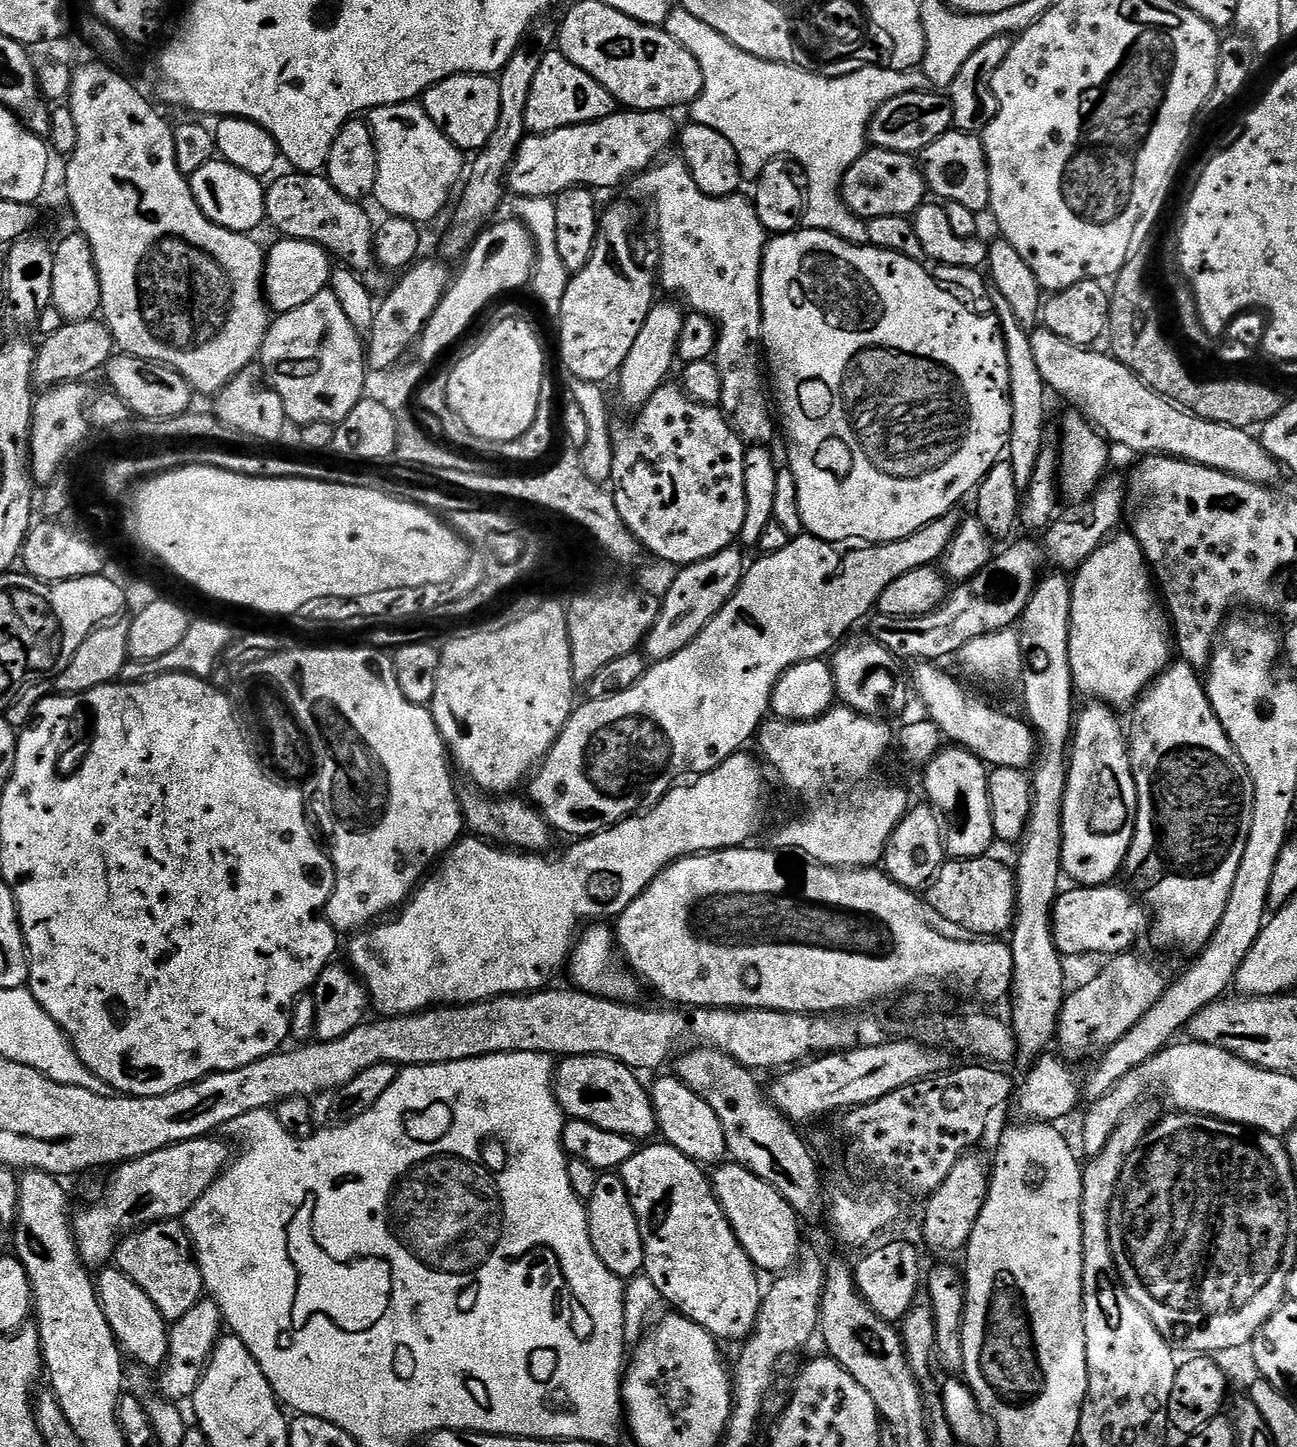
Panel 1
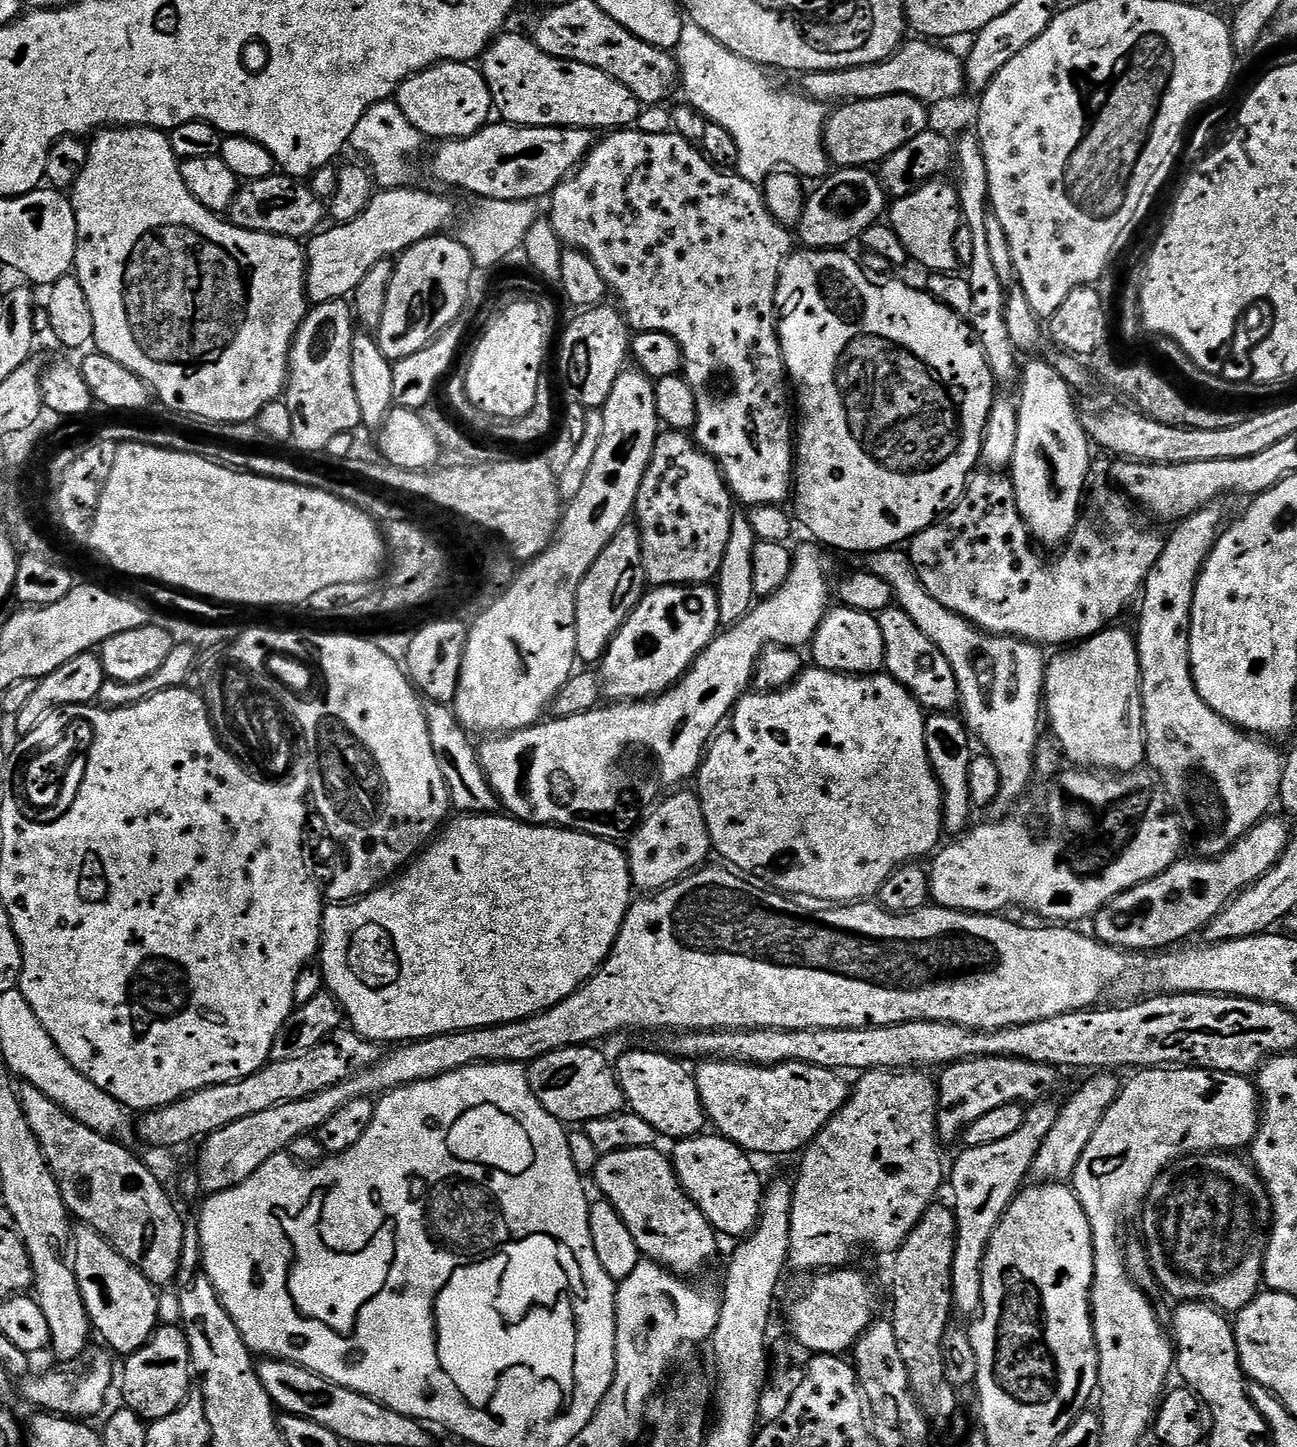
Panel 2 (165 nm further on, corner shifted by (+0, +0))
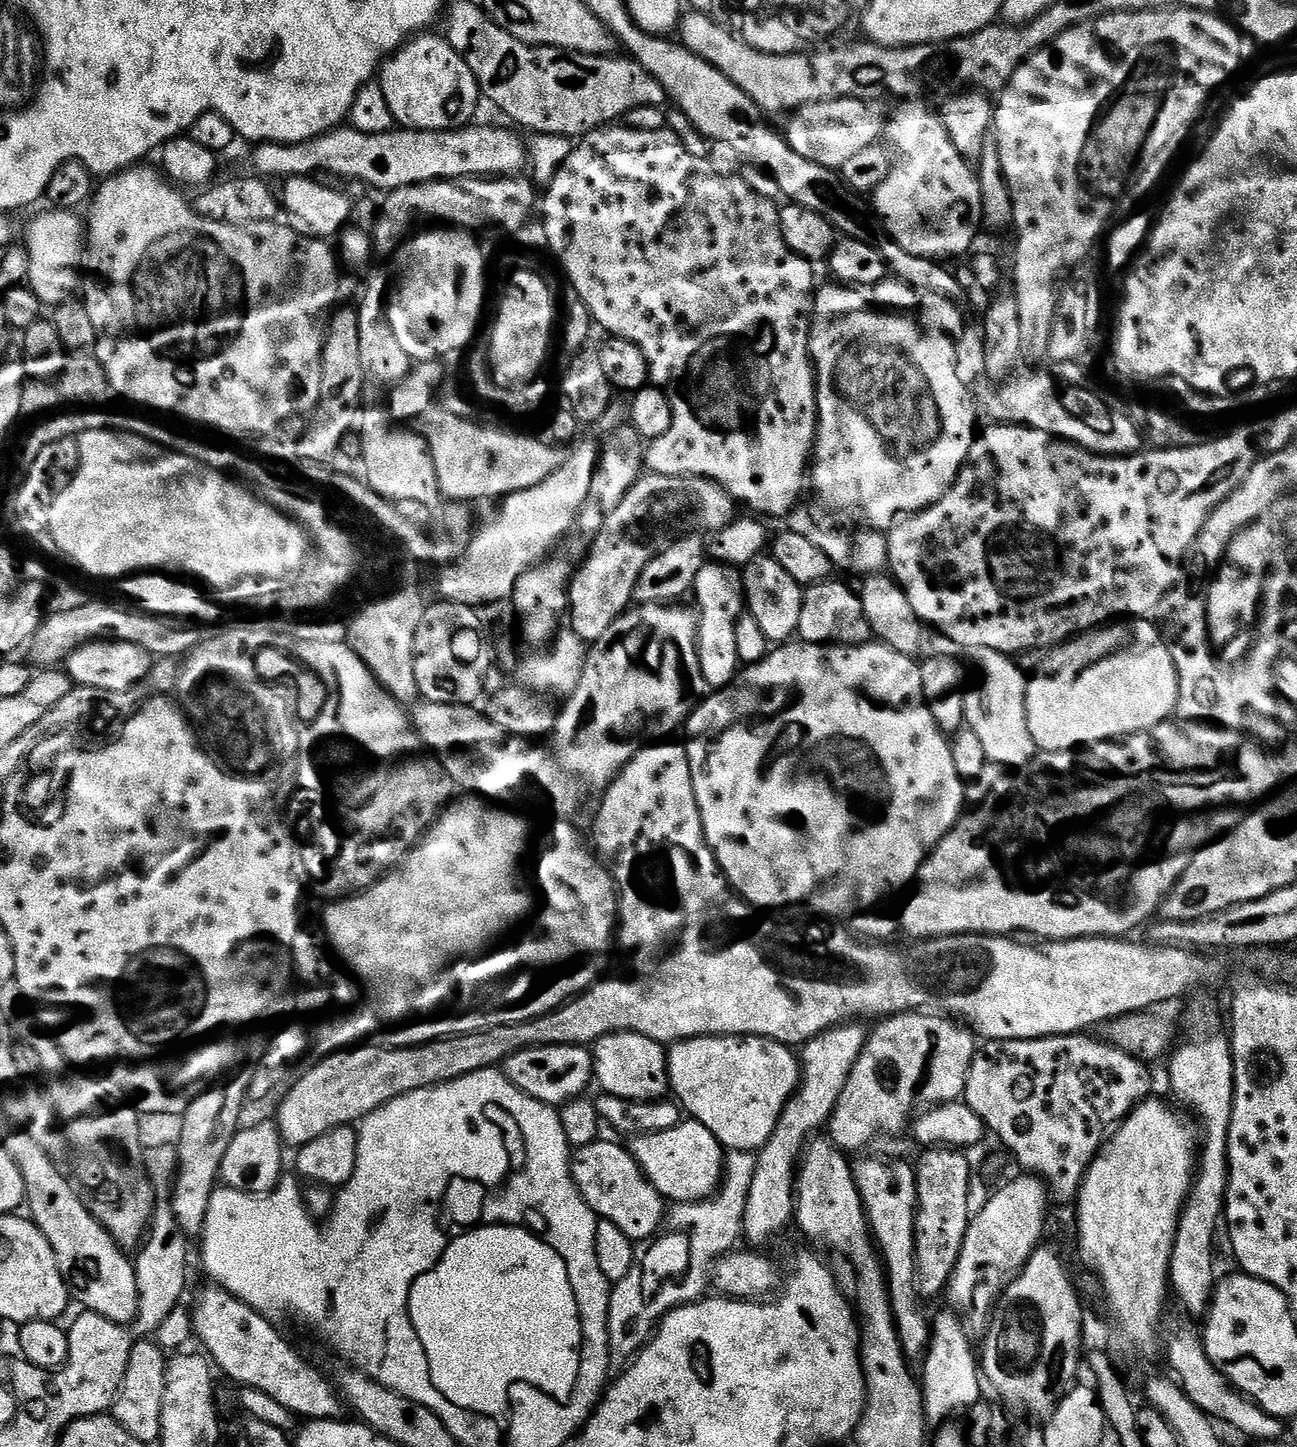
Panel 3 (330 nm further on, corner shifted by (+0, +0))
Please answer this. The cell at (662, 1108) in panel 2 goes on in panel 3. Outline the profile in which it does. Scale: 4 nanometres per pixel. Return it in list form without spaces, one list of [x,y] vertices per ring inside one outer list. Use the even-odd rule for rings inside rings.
[[[615,1032],[596,1041],[591,1054],[595,1083],[600,1083],[607,1095],[627,1100],[662,1100],[669,1095],[665,1045],[637,1032]]]

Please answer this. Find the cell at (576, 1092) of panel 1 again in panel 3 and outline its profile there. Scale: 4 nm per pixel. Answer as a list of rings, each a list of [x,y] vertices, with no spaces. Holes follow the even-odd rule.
[[[546,1046],[527,1048],[518,1054],[510,1054],[502,1065],[502,1074],[518,1090],[543,1104],[563,1106],[569,1100],[583,1097],[594,1080],[592,1054],[584,1046]]]

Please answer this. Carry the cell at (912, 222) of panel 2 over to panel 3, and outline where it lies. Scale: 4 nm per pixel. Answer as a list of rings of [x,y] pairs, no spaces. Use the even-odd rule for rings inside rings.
[[[905,99],[897,103],[900,105],[893,112],[891,109],[887,117],[886,136],[892,139],[891,147],[896,153],[886,182],[882,182],[882,186],[875,190],[874,207],[884,231],[892,237],[894,243],[902,246],[902,250],[927,260],[944,262],[947,256],[962,255],[975,242],[976,231],[981,231],[984,219],[984,195],[980,192],[979,175],[973,165],[962,154],[958,154],[939,115],[920,103],[924,102]]]

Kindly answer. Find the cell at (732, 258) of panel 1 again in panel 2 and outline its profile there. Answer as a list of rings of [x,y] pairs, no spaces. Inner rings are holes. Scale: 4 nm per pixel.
[[[612,130],[607,133],[608,136],[605,140],[597,139],[592,145],[592,151],[588,153],[584,163],[576,169],[575,173],[563,180],[562,183],[557,186],[550,197],[550,203],[552,203],[552,214],[550,214],[550,221],[557,232],[557,236],[560,239],[562,245],[570,248],[578,248],[581,252],[585,252],[590,258],[590,262],[594,262],[594,266],[598,266],[598,274],[602,274],[602,278],[608,283],[608,291],[614,297],[617,296],[618,307],[621,312],[624,313],[625,320],[628,321],[629,329],[636,332],[661,332],[662,334],[670,334],[678,346],[682,350],[684,355],[684,367],[682,369],[682,375],[687,380],[689,386],[694,390],[694,398],[698,402],[698,422],[694,429],[694,439],[709,456],[714,457],[716,463],[720,465],[720,471],[724,473],[724,479],[727,480],[729,488],[732,489],[733,497],[737,501],[740,500],[747,506],[755,506],[758,504],[778,504],[783,505],[784,499],[789,499],[790,493],[794,488],[794,412],[788,409],[788,400],[790,404],[790,381],[788,378],[788,369],[784,367],[784,355],[782,354],[782,346],[780,345],[780,329],[778,327],[778,309],[776,306],[776,287],[778,286],[778,278],[780,277],[780,271],[784,265],[784,261],[792,255],[794,251],[794,236],[787,227],[781,225],[772,216],[770,210],[767,208],[767,204],[764,201],[763,191],[757,185],[746,182],[740,177],[739,174],[731,174],[727,176],[724,172],[719,172],[690,141],[684,136],[676,136],[675,131],[667,132],[666,134],[646,134],[639,130]]]

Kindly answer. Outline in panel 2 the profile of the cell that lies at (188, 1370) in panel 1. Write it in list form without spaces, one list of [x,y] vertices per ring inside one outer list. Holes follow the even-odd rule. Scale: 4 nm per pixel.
[[[161,1323],[146,1346],[133,1352],[123,1363],[123,1403],[146,1422],[161,1420],[166,1418],[166,1414],[174,1414],[174,1410],[178,1410],[178,1406],[182,1406],[188,1399],[189,1392],[193,1391],[192,1347],[188,1345],[188,1336],[179,1323]]]

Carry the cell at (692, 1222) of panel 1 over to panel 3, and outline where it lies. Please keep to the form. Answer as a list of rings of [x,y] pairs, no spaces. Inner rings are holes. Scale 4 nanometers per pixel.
[[[601,1138],[572,1152],[572,1177],[590,1210],[600,1220],[609,1220],[634,1242],[651,1240],[666,1220],[666,1201],[644,1176],[631,1151]]]

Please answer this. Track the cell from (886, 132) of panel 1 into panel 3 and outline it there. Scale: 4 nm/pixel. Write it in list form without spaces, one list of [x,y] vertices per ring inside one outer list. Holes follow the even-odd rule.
[[[831,100],[802,106],[787,117],[786,139],[794,154],[818,162],[818,166],[842,170],[866,146],[877,143],[886,132],[886,108],[874,100]]]

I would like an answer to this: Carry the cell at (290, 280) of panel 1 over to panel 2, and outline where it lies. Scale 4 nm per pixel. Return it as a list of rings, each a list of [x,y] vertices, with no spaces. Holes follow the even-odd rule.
[[[416,187],[377,191],[356,220],[325,227],[307,241],[306,295],[313,305],[351,297],[375,264],[399,257],[410,246],[447,229],[444,227],[456,216],[455,206],[436,192],[423,192]]]

